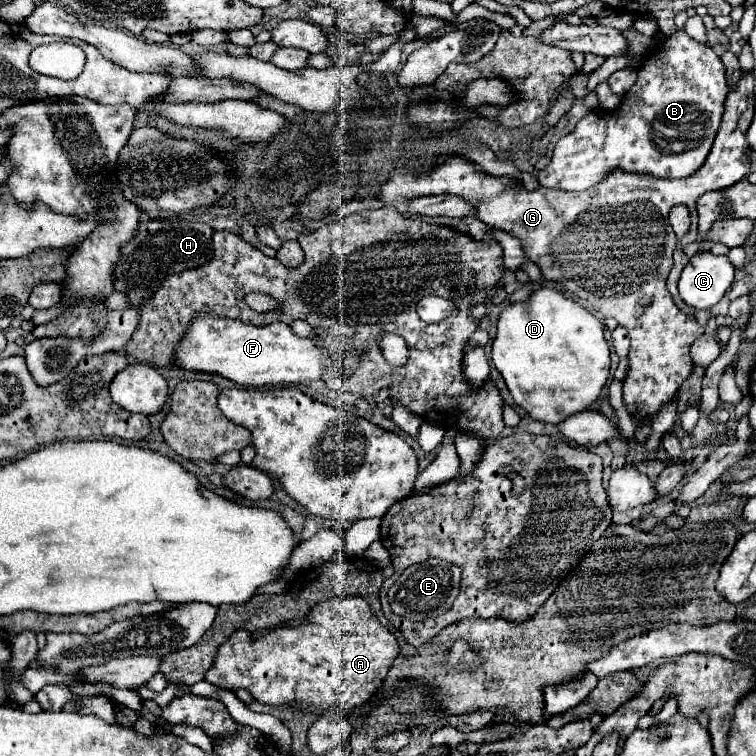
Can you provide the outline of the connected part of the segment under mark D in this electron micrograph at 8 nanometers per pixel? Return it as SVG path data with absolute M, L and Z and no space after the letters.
M540 287L528 297L528 301L512 303L500 313L496 337L492 341L492 361L504 377L514 403L532 419L552 425L588 409L600 397L610 373L610 349L604 339L602 323L554 287Z

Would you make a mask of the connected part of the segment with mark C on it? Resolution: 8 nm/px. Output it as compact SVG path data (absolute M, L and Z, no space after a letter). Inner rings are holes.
M698 253L690 259L678 281L680 297L696 309L714 307L734 283L734 267L726 255Z

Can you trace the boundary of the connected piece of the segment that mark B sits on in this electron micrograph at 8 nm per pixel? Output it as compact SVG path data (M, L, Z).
M682 29L674 35L660 41L640 63L638 79L622 97L622 103L612 109L594 109L584 119L578 121L576 129L562 137L556 147L552 161L546 169L538 173L540 185L548 189L562 189L562 191L586 191L600 179L606 179L612 171L628 171L628 173L644 173L662 179L682 179L686 175L696 173L708 151L712 149L716 131L722 121L724 101L728 95L728 83L724 75L722 59L710 49L708 43L700 43L688 37Z

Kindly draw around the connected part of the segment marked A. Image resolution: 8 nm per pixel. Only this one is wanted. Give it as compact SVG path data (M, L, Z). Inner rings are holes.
M340 597L314 607L302 625L278 627L256 641L252 641L248 631L236 631L218 649L216 661L204 679L220 689L246 689L254 699L268 705L282 707L298 701L320 709L316 723L308 731L308 747L316 755L326 755L336 747L344 747L352 733L352 725L344 719L340 709L352 709L370 701L370 697L386 679L386 673L392 667L392 661L398 657L398 651L400 647L394 635L378 623L366 599Z

